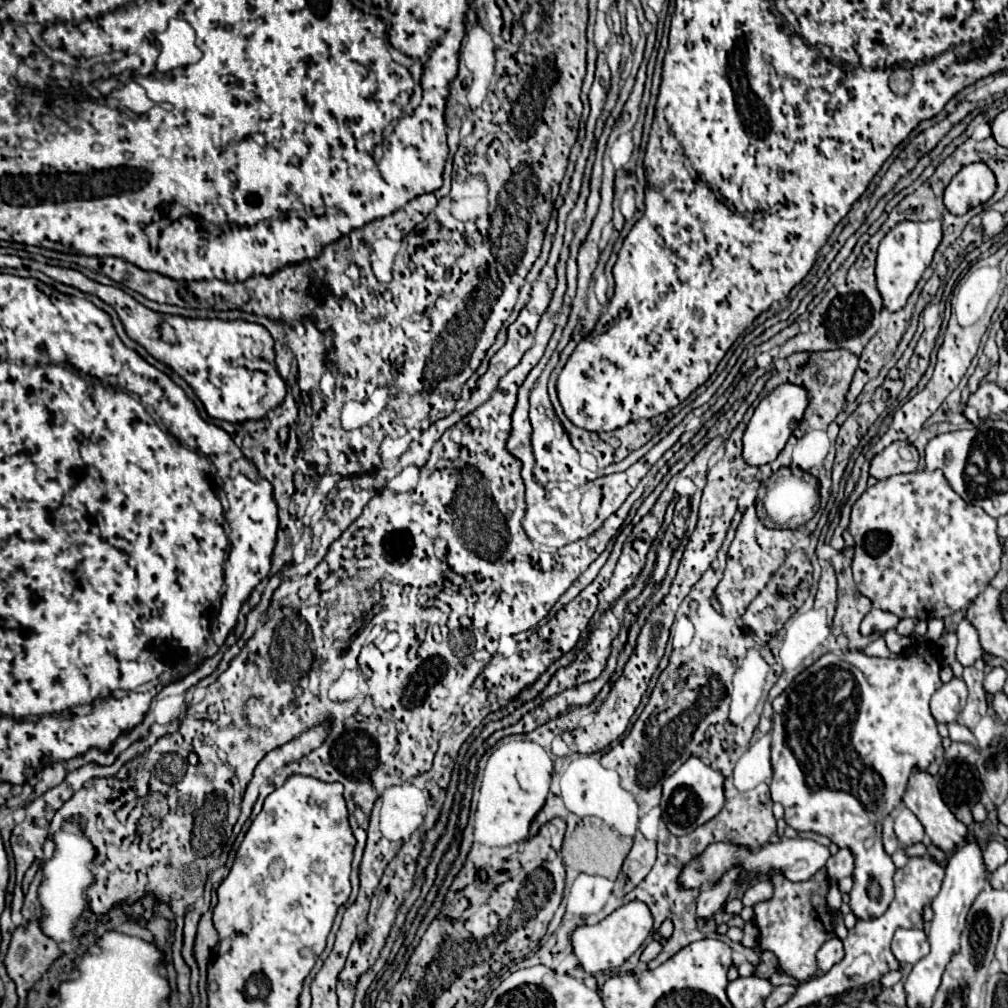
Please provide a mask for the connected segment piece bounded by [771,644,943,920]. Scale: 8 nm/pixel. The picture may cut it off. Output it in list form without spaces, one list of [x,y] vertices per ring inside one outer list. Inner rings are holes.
[[[919,644],[899,658],[865,656],[865,672],[835,654],[825,654],[773,700],[771,798],[783,804],[785,822],[793,830],[823,834],[839,848],[849,848],[853,852],[855,870],[849,906],[861,920],[881,916],[893,900],[893,874],[897,868],[883,850],[881,820],[901,804],[907,780],[915,768],[925,772],[931,762],[943,762],[941,736],[929,712],[929,700],[943,684],[939,670],[939,656],[925,644]],[[861,792],[867,794],[867,806],[857,798]],[[871,886],[879,888],[879,894],[871,894]]]

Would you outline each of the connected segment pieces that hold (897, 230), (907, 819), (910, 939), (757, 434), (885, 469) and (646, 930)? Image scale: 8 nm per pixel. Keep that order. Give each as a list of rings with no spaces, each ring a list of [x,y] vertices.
[[[927,220],[927,222],[899,222],[895,228],[879,244],[877,254],[877,288],[881,292],[885,308],[891,312],[901,310],[907,304],[907,298],[915,290],[917,282],[921,280],[925,268],[931,264],[933,254],[941,240],[941,222]]]
[[[901,808],[895,818],[895,834],[903,846],[913,846],[921,842],[925,836],[923,826],[919,824],[919,818],[907,808]]]
[[[915,928],[895,930],[893,942],[891,942],[891,952],[899,962],[907,962],[907,964],[919,962],[929,952],[929,942],[927,942],[925,932],[915,930]]]
[[[781,384],[769,396],[765,396],[755,408],[755,414],[749,420],[747,430],[743,434],[743,458],[753,466],[763,466],[773,462],[785,448],[793,430],[803,420],[807,404],[809,404],[809,392],[797,384]]]
[[[895,442],[877,454],[871,462],[871,476],[877,480],[887,480],[895,474],[915,472],[919,464],[919,454],[909,442]]]
[[[635,900],[621,908],[617,908],[613,914],[609,914],[605,920],[601,920],[597,926],[583,926],[577,928],[573,934],[573,952],[581,964],[581,968],[589,974],[597,974],[603,970],[619,968],[629,956],[635,954],[637,948],[649,938],[653,930],[653,916],[649,908]]]

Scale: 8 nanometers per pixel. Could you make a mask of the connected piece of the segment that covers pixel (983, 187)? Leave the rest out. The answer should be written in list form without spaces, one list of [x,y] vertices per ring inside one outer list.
[[[969,164],[945,188],[945,206],[951,214],[967,214],[971,208],[985,204],[995,194],[995,188],[995,174],[987,164]]]

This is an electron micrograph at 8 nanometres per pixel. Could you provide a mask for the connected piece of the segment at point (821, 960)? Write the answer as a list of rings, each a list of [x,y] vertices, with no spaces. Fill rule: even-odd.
[[[833,936],[831,940],[827,940],[821,950],[817,952],[817,964],[819,964],[819,970],[821,974],[829,972],[837,962],[843,960],[843,944],[837,936]]]

